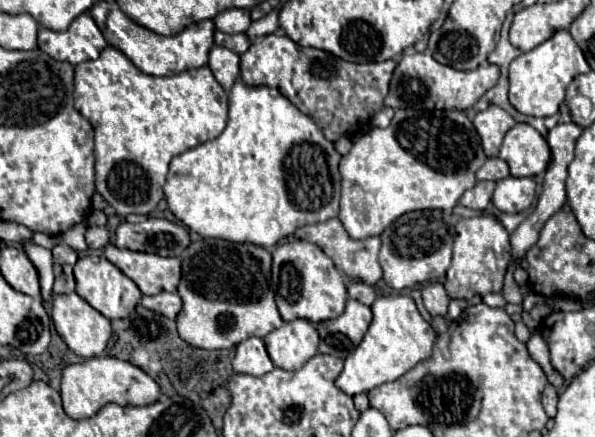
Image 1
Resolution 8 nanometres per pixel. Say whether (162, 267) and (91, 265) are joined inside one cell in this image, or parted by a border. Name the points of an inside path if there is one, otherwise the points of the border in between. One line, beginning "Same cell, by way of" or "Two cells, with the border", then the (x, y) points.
Two cells, with the border (101, 253), (128, 276), (130, 280), (133, 280), (143, 295)

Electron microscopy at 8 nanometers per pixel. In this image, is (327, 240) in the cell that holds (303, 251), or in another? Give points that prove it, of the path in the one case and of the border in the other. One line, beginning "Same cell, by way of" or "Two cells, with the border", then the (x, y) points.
Two cells, with the border (297, 239), (307, 240), (319, 246), (322, 252), (332, 259), (332, 262), (347, 279)

